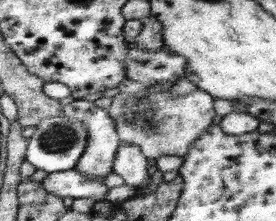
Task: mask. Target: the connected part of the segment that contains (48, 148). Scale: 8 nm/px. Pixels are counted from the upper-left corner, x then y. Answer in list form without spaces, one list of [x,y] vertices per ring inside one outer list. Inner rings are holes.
[[[63,114],[56,117],[47,117],[40,121],[34,134],[28,138],[26,159],[36,167],[49,173],[63,172],[78,165],[87,145],[87,129],[75,117],[66,117]]]

